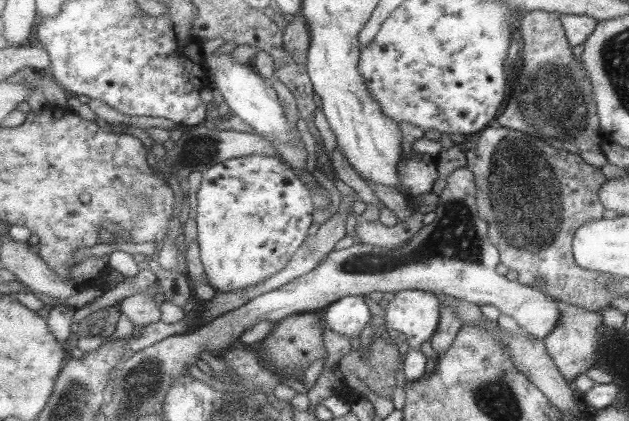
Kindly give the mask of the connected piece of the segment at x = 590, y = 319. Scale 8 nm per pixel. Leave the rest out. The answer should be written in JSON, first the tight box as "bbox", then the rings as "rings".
{"bbox":[543,298,602,381],"rings":[[[553,298],[561,318],[557,321],[556,327],[551,330],[543,341],[545,350],[553,358],[555,366],[561,371],[561,374],[568,380],[573,381],[577,376],[594,366],[596,361],[596,346],[598,345],[598,333],[602,326],[602,318],[598,312],[591,312],[585,308],[579,308],[571,304],[559,302],[559,299]]]}

